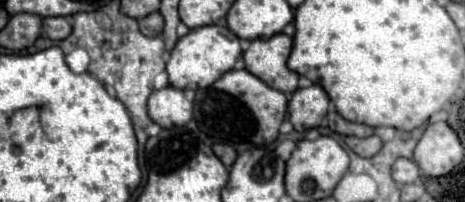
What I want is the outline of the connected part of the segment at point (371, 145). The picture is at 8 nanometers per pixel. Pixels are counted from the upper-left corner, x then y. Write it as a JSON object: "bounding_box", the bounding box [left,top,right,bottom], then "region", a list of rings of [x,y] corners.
{"bounding_box":[346,134,382,158],"region":[[[372,134],[372,136],[368,136],[368,138],[348,136],[348,138],[346,138],[346,144],[348,144],[348,148],[352,148],[352,150],[354,150],[358,156],[362,156],[362,158],[370,158],[370,156],[378,154],[378,150],[382,148],[382,140],[380,140],[376,134]]]}

